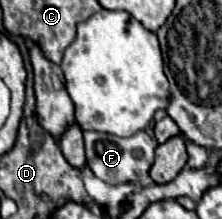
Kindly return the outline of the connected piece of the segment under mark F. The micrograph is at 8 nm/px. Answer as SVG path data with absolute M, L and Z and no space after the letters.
M85 131L85 153L87 153L87 165L95 173L95 177L103 179L109 185L121 185L121 183L149 183L149 167L153 165L153 153L157 143L145 133L139 131L131 137L115 137L107 133L97 131Z

